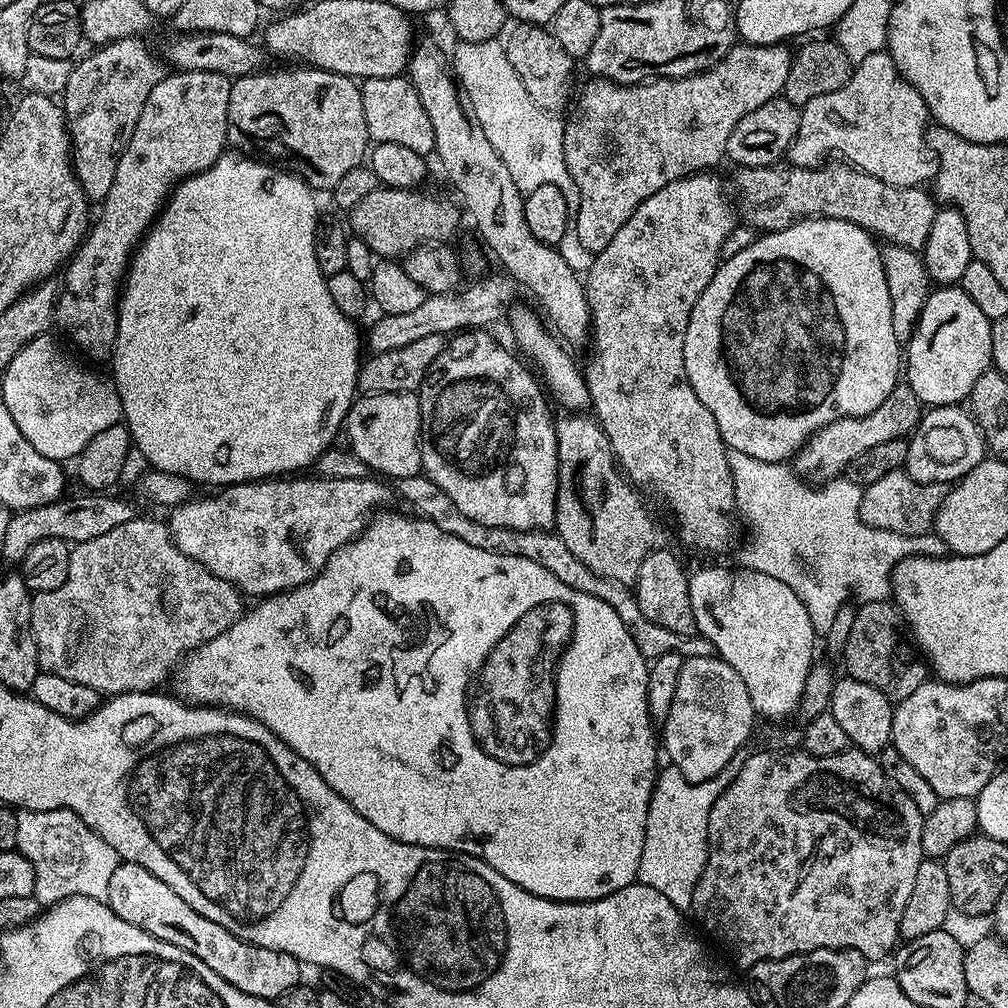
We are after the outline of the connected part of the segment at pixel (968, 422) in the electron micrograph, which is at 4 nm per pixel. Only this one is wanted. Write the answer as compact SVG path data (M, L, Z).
M960 404L932 406L921 415L919 424L907 437L908 453L903 471L914 482L942 484L957 482L986 459L986 441L976 424L976 417Z

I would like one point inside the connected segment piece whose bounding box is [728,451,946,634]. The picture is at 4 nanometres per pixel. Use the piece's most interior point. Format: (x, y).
(810, 537)

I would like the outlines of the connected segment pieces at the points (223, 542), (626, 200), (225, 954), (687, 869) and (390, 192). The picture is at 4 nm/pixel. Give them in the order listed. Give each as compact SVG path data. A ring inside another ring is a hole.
M300 474L295 478L269 478L254 480L250 484L229 484L213 491L216 492L213 496L196 494L183 504L175 505L171 509L172 517L167 517L166 523L182 552L206 566L210 574L230 582L245 597L273 596L276 592L288 592L313 580L324 569L334 550L358 535L373 513L390 505L392 492L387 488L389 485L372 479L376 478L326 480L319 474Z
M737 42L732 45L732 49L729 50L723 58L713 66L708 68L705 72L699 72L697 76L683 76L682 78L674 78L673 80L667 78L653 78L651 80L645 80L643 84L618 84L612 80L605 80L603 78L592 78L589 79L589 84L579 92L575 97L574 105L576 109L573 110L569 116L566 116L566 123L564 128L564 157L566 158L566 166L570 170L570 174L574 178L574 182L578 186L578 194L580 195L580 203L575 205L574 208L574 229L578 234L579 241L582 242L582 246L586 246L586 250L592 253L598 253L602 250L606 250L606 246L610 246L610 238L614 238L614 234L618 234L618 230L622 230L622 222L626 222L626 218L630 218L630 214L634 214L634 210L642 202L646 202L646 198L650 198L650 194L658 194L658 190L662 190L662 186L670 186L670 182L680 180L684 176L691 176L694 172L703 172L705 170L715 169L715 164L725 159L726 153L724 147L726 142L730 138L730 130L734 130L734 126L738 126L738 122L742 122L742 118L746 118L746 114L750 114L750 110L758 110L758 106L762 106L766 102L770 102L776 96L781 95L784 91L784 83L786 82L786 74L790 72L790 66L792 65L792 57L794 55L793 49L784 44L746 44L743 42Z
M121 862L118 870L110 877L110 890L107 904L122 918L122 922L130 922L130 926L138 926L154 938L162 938L162 942L170 942L174 946L182 946L194 958L202 958L218 978L226 978L230 986L238 986L246 994L254 998L275 1002L290 986L301 983L302 965L290 954L282 954L282 950L266 950L266 946L254 946L218 926L218 922L210 922L210 918L202 918L198 910L186 906L166 882L154 878L150 870L137 864Z
M671 766L661 767L656 773L656 785L650 798L650 810L646 814L646 838L642 842L642 862L638 880L646 886L654 886L654 890L670 898L670 902L674 902L674 906L678 906L681 910L691 909L694 886L698 886L698 878L702 878L702 870L708 861L710 810L716 799L724 793L729 779L729 773L723 771L712 780L692 784L684 777L682 770Z
M378 186L358 202L347 213L346 224L349 229L359 239L365 240L370 246L370 250L380 258L404 258L412 252L419 244L429 242L448 242L451 236L460 228L460 212L455 199L447 200L444 196L439 196L436 192L423 192L424 188L417 186L412 188L394 188Z

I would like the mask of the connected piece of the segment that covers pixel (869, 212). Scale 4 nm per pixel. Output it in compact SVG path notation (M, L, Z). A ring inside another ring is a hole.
M781 162L740 168L737 173L735 199L739 215L743 223L764 232L777 232L796 220L830 216L854 222L888 244L920 250L930 234L938 207L933 193L923 187L894 186L890 182L882 182L882 178L874 178L874 174L861 172L847 162L828 162L815 168L793 168Z

